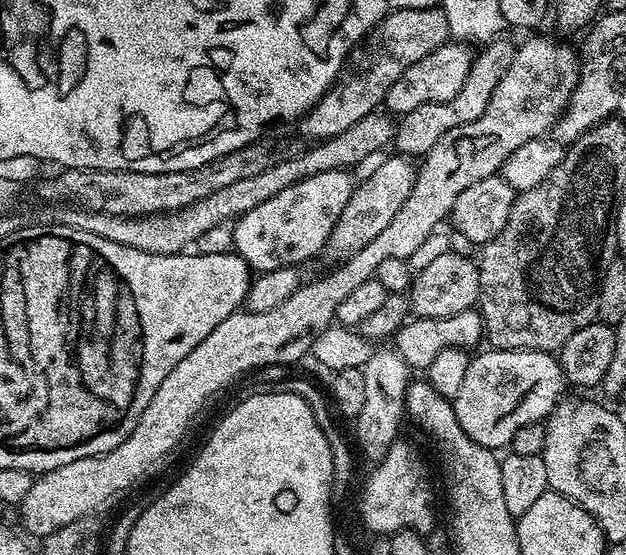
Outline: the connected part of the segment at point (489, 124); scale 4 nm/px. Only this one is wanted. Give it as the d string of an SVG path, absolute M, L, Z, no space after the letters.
M533 34L530 40L525 40L522 44L516 45L513 61L511 66L507 66L507 74L503 74L503 78L499 82L499 86L495 86L495 94L491 94L491 102L487 102L487 110L483 110L483 114L479 114L479 118L475 118L475 122L467 122L467 126L455 126L455 130L447 130L447 134L443 134L443 138L439 138L439 142L435 142L435 146L431 146L431 150L420 161L417 171L417 181L411 190L411 198L407 198L407 202L403 202L403 207L399 209L399 214L395 214L395 218L391 218L391 226L387 226L387 230L382 230L376 238L371 238L371 242L367 242L367 246L363 246L363 250L359 250L355 255L350 256L344 261L334 272L329 272L326 276L321 276L318 280L311 283L304 283L296 292L291 294L287 300L283 300L279 306L275 306L275 310L263 310L262 312L250 312L248 310L238 310L232 312L227 318L223 318L223 322L219 322L219 326L215 326L215 330L211 330L211 334L207 334L207 338L203 338L203 342L199 342L199 346L195 346L195 350L191 350L191 354L187 354L187 358L183 358L183 362L179 362L179 366L175 366L175 370L171 370L171 374L167 374L167 378L163 378L163 382L159 382L159 390L155 390L155 394L151 398L151 402L147 402L147 410L143 410L143 414L139 414L139 422L135 422L135 430L131 430L131 434L127 434L127 438L123 442L119 442L119 446L115 446L115 450L107 450L107 454L95 454L91 458L79 458L75 462L71 462L67 466L59 466L50 472L42 472L36 477L31 486L31 490L27 490L27 496L23 498L23 502L19 506L21 512L21 520L25 523L25 528L33 536L44 538L50 536L55 530L59 530L59 526L67 526L67 522L75 522L76 520L85 520L88 512L93 512L96 508L101 508L108 502L112 496L117 496L120 492L125 492L156 460L161 460L181 439L185 436L185 431L189 428L189 423L193 420L193 415L216 394L220 388L228 386L232 380L240 378L244 372L249 372L252 368L265 368L268 364L291 364L312 349L315 337L319 335L327 327L330 327L336 319L339 303L343 302L347 295L351 294L356 287L363 282L374 279L380 266L387 258L399 258L408 261L411 254L415 254L415 250L427 239L431 233L438 231L442 227L441 224L446 223L447 217L452 213L455 202L459 198L459 194L463 194L463 190L467 190L467 186L475 186L475 182L483 182L483 178L488 176L496 176L500 173L502 166L507 162L507 158L511 154L515 154L515 150L519 150L519 146L523 146L525 142L542 139L552 129L555 121L559 119L564 112L567 102L571 98L571 94L575 90L578 78L581 77L581 62L579 52L576 47L572 48L569 44L564 44L561 40L552 40L549 36L537 36L541 34Z

